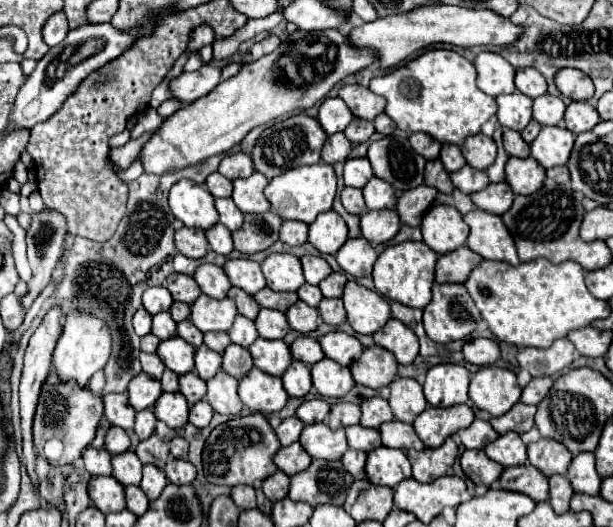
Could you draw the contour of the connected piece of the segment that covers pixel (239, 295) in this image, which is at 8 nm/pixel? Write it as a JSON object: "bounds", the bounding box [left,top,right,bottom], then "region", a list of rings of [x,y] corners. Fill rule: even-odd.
{"bounds":[227,287,259,319],"region":[[[231,287],[229,293],[227,293],[227,297],[235,301],[237,311],[239,311],[241,315],[245,315],[247,319],[255,319],[255,317],[257,317],[257,313],[259,313],[259,305],[257,305],[255,299],[253,299],[251,295],[247,295],[243,289]]]}

